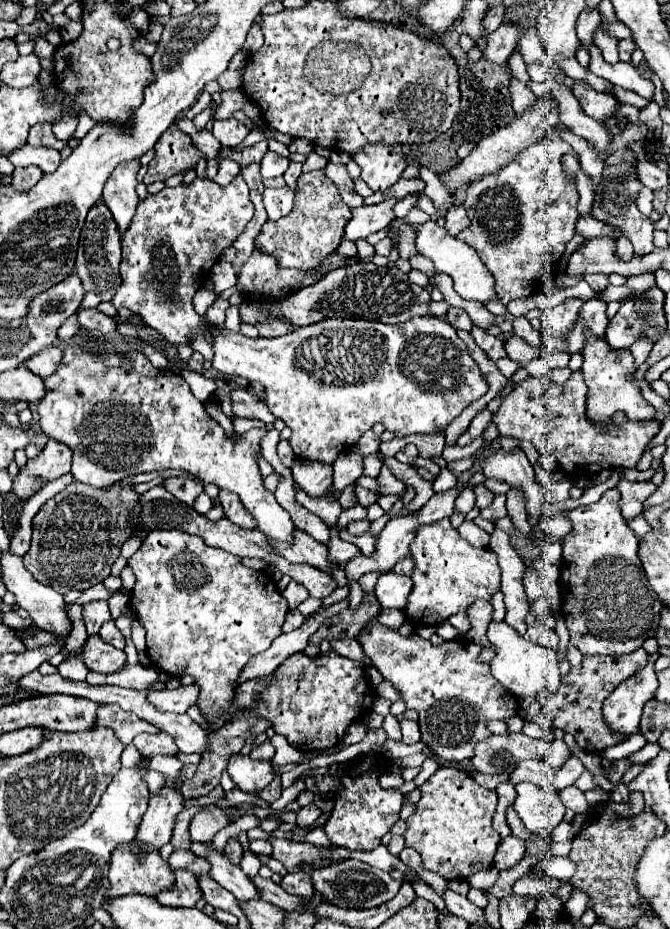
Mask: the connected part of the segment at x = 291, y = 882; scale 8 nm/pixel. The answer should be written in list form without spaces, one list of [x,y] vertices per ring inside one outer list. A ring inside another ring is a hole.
[[[292,871],[292,873],[288,873],[288,875],[282,879],[280,887],[284,887],[284,891],[294,893],[294,895],[304,897],[304,899],[310,899],[310,897],[314,895],[312,879],[310,879],[308,873],[304,873],[304,871]]]

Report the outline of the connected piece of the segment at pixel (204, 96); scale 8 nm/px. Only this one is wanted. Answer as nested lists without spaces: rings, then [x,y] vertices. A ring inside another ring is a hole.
[[[204,91],[199,97],[198,101],[192,106],[186,113],[186,116],[193,120],[193,118],[201,113],[212,101],[212,96],[210,93]]]

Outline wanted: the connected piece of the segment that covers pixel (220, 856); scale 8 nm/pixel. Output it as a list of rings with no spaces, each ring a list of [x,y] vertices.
[[[190,841],[190,851],[198,857],[204,857],[212,865],[210,871],[212,879],[218,881],[224,889],[228,889],[238,901],[260,899],[252,881],[242,873],[238,865],[232,865],[228,857],[224,857],[224,851],[218,851],[212,843],[196,843],[196,841]]]

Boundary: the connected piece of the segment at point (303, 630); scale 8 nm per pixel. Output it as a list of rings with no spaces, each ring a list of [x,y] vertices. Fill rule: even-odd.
[[[348,599],[328,607],[324,611],[314,613],[310,619],[306,619],[306,623],[300,629],[296,629],[292,633],[282,633],[280,637],[276,637],[276,641],[272,641],[272,645],[264,653],[258,653],[256,657],[252,657],[252,661],[248,661],[248,665],[244,665],[244,669],[240,671],[240,681],[236,681],[236,683],[270,677],[290,655],[304,651],[304,647],[308,645],[308,639],[316,633],[316,629],[320,627],[320,623],[326,617],[338,615],[346,607],[348,607]]]

